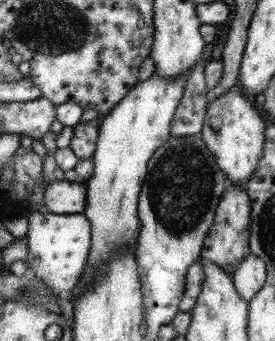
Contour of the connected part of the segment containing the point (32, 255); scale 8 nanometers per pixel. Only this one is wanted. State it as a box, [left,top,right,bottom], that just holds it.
[24,211,90,293]

